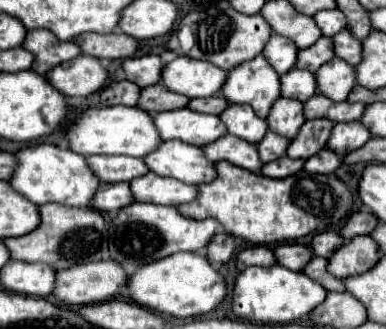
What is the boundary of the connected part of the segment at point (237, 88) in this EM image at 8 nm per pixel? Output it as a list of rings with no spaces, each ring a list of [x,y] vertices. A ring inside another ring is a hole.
[[[258,55],[230,69],[220,93],[228,103],[250,105],[254,113],[264,119],[270,105],[280,97],[278,73],[274,73],[274,69],[266,65],[266,59]]]

